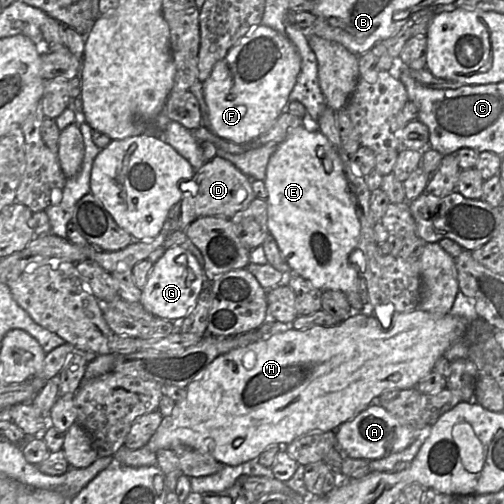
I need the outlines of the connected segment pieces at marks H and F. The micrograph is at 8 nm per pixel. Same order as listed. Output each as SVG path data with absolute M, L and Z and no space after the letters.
M417 308L411 312L393 314L389 328L383 328L379 320L373 315L357 314L330 327L313 326L309 329L295 330L292 327L284 332L272 333L264 339L248 346L234 349L215 358L205 370L186 387L185 397L175 402L172 413L164 417L161 424L152 435L146 447L157 452L160 449L175 450L177 446L186 446L201 453L210 454L216 461L227 466L237 466L258 456L269 446L287 446L295 439L314 432L336 431L343 423L355 418L369 405L378 403L379 397L390 390L406 390L414 388L434 368L436 361L444 356L446 350L457 340L463 339L467 331L466 323L458 317L445 314L434 314Z
M262 23L256 26L229 49L203 82L211 131L235 144L253 143L283 113L301 62L298 51L286 37Z

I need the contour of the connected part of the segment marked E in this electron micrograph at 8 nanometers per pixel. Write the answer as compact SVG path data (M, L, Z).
M304 126L295 128L282 142L278 144L276 150L270 156L267 164L266 176L263 182L267 191L267 227L269 234L274 237L283 258L290 266L291 270L295 274L310 281L314 287L322 291L333 290L343 292L347 296L352 309L360 310L362 307L362 302L357 292L357 281L359 279L359 275L354 265L350 261L350 256L356 249L359 242L360 223L352 202L352 195L343 171L341 160L330 141L318 129L314 131L308 131Z

